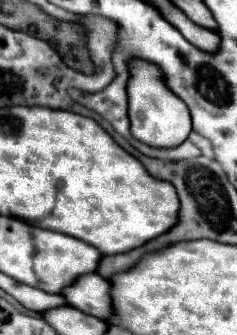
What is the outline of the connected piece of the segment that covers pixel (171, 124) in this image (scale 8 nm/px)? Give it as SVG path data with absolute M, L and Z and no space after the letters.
M130 58L128 70L128 116L132 124L132 136L156 148L172 148L182 144L192 130L190 110L178 96L174 96L174 92L168 90L166 78L162 78L158 64L150 64L142 58Z

